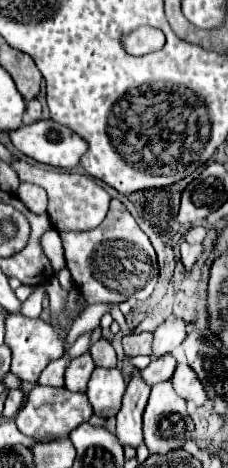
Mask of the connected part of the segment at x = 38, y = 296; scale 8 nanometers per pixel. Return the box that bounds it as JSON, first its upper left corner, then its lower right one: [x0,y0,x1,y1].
[22,285,46,317]

